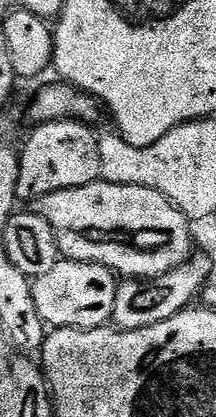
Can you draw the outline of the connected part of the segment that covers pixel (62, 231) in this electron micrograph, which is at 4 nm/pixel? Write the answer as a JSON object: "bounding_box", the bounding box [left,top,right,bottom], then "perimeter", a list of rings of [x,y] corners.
{"bounding_box":[35,180,195,280],"perimeter":[[[98,180],[86,186],[67,188],[38,198],[35,210],[43,216],[43,220],[47,220],[47,224],[51,224],[62,259],[70,262],[94,262],[106,266],[125,280],[158,278],[179,268],[179,264],[189,261],[195,253],[193,234],[189,231],[190,219],[186,218],[183,212],[179,212],[179,208],[171,205],[162,194],[151,188],[124,186]]]}

